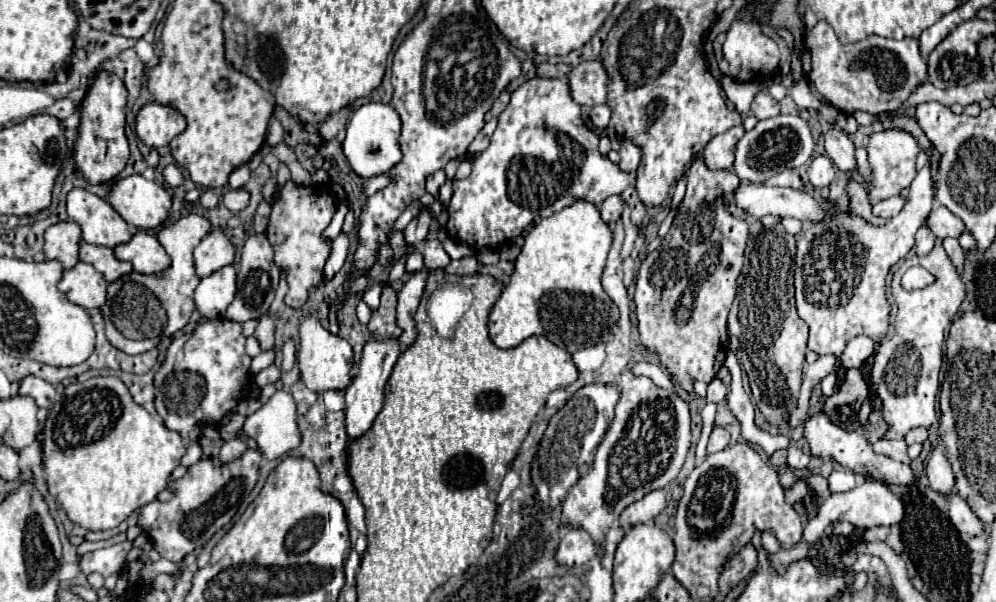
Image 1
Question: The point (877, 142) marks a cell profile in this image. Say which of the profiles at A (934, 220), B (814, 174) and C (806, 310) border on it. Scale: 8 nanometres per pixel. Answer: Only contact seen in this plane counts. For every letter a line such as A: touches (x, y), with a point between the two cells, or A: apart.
A: apart
B: apart
C: touches (913, 177)

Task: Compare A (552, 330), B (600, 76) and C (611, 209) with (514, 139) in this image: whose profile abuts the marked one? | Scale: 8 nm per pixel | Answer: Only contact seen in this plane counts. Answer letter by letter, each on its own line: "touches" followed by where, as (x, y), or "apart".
A: touches (559, 211)
B: touches (572, 96)
C: touches (610, 196)

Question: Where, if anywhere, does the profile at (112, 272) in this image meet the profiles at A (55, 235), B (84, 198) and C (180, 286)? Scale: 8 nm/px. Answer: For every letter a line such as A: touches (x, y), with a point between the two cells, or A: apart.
A: touches (78, 250)
B: touches (98, 244)
C: touches (120, 276)

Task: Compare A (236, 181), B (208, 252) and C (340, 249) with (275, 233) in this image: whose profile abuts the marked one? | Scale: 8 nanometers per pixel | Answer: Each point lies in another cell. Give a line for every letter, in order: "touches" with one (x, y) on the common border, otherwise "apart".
A: apart
B: apart
C: touches (327, 260)

